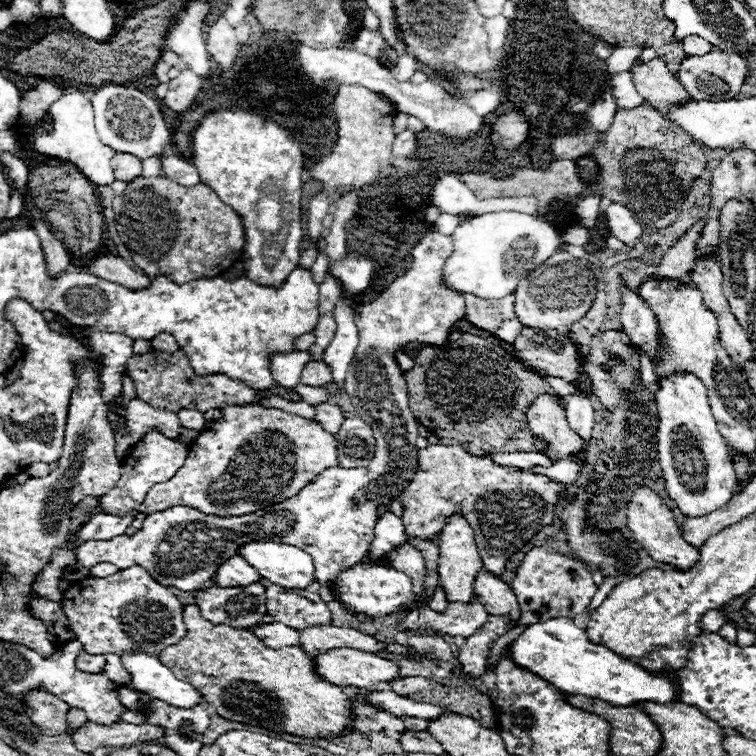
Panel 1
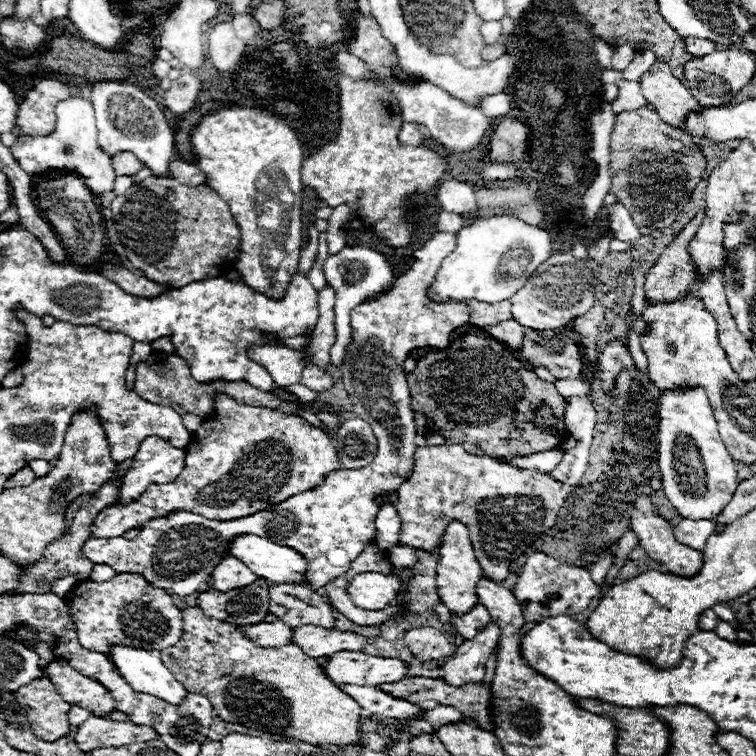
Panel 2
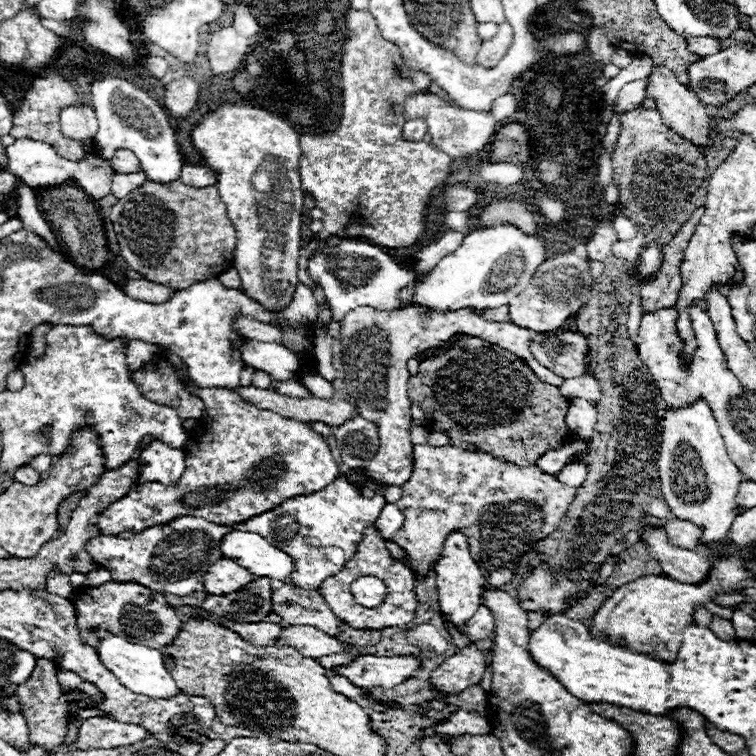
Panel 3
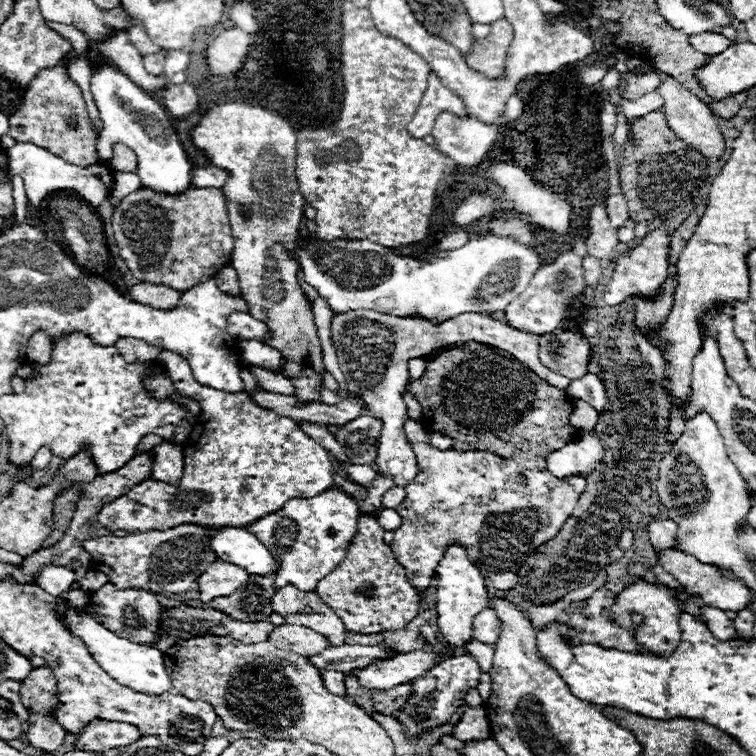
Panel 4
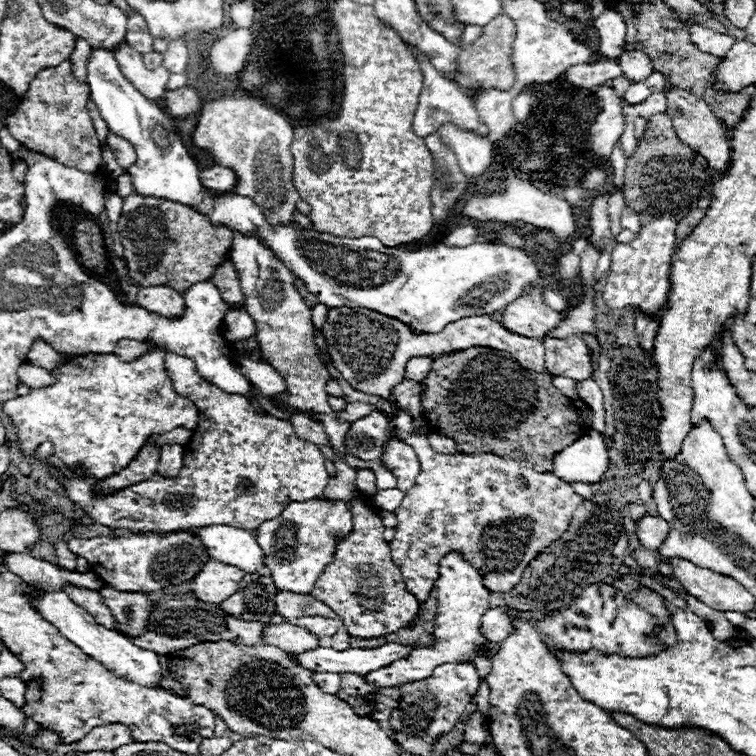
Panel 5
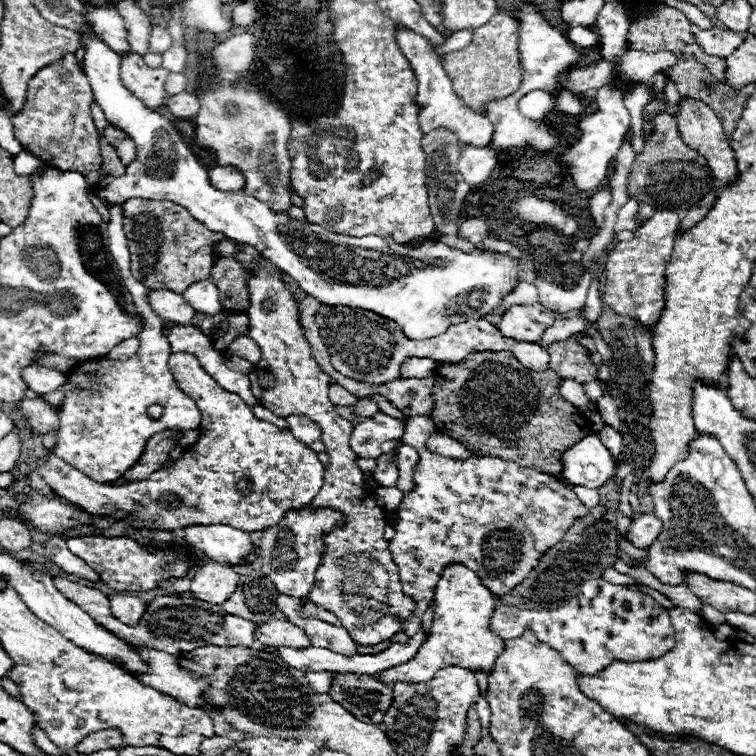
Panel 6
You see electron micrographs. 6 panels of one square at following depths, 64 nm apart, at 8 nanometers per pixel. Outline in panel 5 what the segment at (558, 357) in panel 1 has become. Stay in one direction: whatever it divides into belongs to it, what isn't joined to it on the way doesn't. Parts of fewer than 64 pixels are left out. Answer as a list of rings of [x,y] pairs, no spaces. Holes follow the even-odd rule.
[[[544,336],[544,360],[546,370],[554,376],[566,376],[576,382],[592,376],[592,360],[586,342],[580,336],[550,338]]]

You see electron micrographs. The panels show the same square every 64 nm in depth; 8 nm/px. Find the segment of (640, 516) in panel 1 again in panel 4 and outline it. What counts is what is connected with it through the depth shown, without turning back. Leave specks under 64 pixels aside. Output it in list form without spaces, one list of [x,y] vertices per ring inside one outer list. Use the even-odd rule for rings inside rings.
[[[664,548],[664,550],[658,550],[658,560],[660,560],[660,566],[672,574],[686,590],[690,592],[696,592],[704,604],[712,606],[712,608],[720,608],[720,610],[744,610],[748,604],[750,604],[750,590],[736,578],[724,578],[720,574],[720,570],[712,564],[704,564],[700,560],[696,560],[692,554],[686,554],[686,552],[680,552],[680,550],[674,550],[674,548]]]

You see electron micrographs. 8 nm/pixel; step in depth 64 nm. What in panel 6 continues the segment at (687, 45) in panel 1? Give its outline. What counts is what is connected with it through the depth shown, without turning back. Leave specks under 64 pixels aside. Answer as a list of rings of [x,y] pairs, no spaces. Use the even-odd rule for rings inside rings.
[[[692,26],[692,34],[696,36],[696,42],[700,44],[700,48],[704,52],[708,52],[712,56],[720,56],[720,58],[726,58],[744,40],[740,34],[728,32],[728,30],[722,30],[722,28],[702,30],[698,26]]]

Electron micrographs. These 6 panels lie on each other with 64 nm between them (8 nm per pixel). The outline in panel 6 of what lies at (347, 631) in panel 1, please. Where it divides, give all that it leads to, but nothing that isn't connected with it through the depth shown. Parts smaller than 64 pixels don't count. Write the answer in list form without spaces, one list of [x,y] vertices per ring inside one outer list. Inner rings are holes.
[[[270,620],[256,628],[256,640],[264,646],[280,646],[280,648],[308,648],[310,638],[298,626],[288,620]]]

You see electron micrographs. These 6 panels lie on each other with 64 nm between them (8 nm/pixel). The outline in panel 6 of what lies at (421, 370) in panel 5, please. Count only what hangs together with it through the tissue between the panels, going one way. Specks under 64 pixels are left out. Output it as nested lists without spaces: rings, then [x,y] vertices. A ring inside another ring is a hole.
[[[408,358],[404,364],[402,364],[402,378],[426,378],[434,372],[436,368],[436,362],[430,360],[430,358]]]

